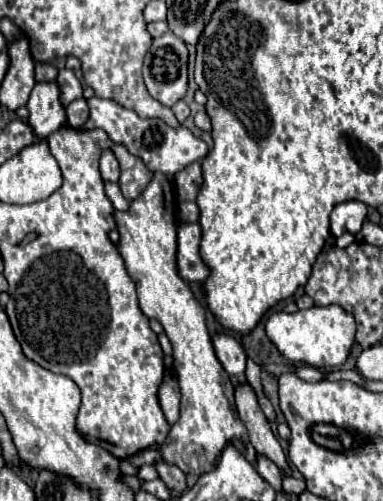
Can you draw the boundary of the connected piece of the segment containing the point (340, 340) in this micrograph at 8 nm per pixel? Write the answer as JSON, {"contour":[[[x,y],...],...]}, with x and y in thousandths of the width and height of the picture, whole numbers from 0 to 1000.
{"contour":[[[888,609],[809,613],[773,625],[726,621],[710,625],[695,641],[695,669],[747,717],[773,725],[804,725],[830,737],[893,729],[903,721],[914,693],[924,685],[924,661],[930,645],[919,641],[919,629],[888,617]]]}

